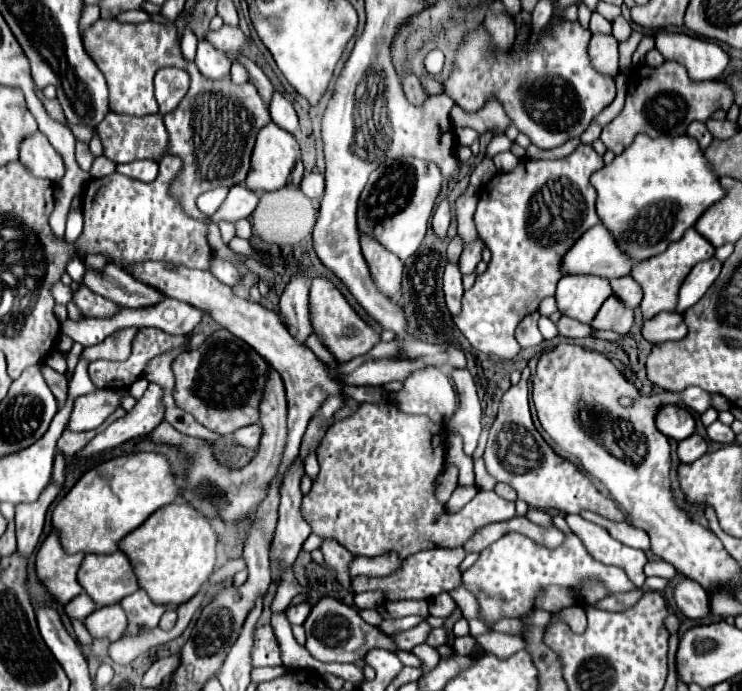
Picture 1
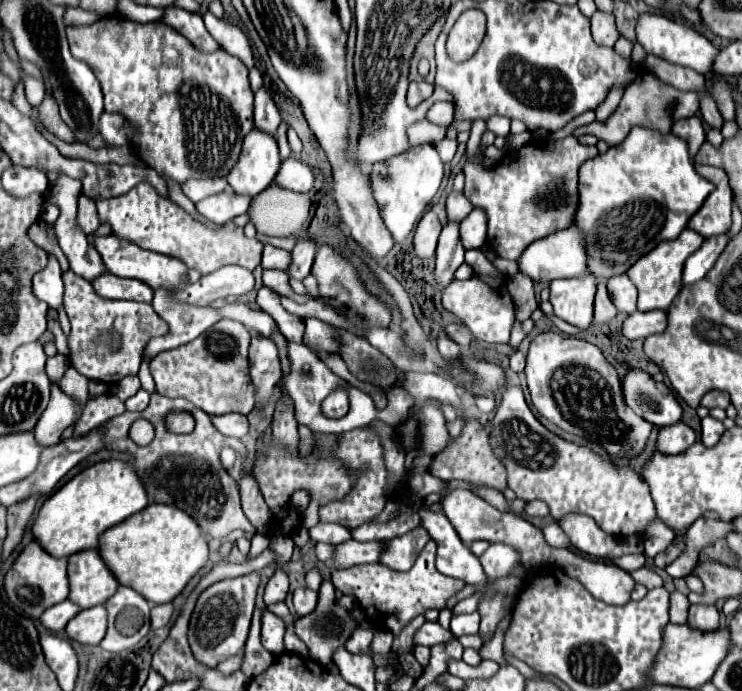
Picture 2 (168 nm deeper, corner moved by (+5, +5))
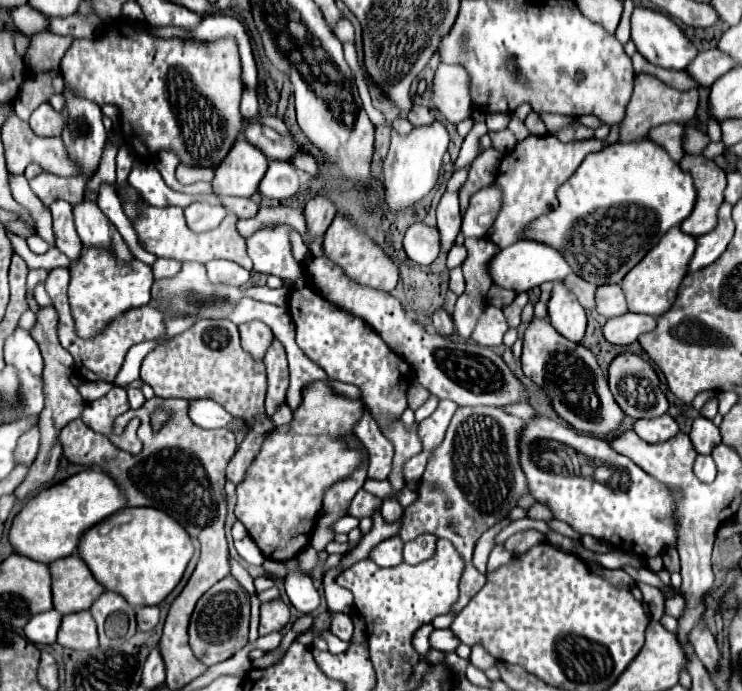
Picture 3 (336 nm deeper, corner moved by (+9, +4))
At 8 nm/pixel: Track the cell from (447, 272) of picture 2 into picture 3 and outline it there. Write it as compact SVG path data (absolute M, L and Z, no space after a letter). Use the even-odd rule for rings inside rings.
M446 191L438 203L436 215L438 215L438 231L440 231L442 251L448 253L454 247L456 237L460 233L462 217L460 217L460 207L458 207L458 193Z

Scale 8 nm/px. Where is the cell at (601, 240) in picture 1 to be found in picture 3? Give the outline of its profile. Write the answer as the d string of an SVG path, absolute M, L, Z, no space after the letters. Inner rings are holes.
M522 239L518 243L502 249L490 261L492 281L496 285L500 285L504 289L512 289L512 291L528 291L546 281L562 281L570 273L572 273L572 267L568 267L568 261L564 259L564 255L560 255L560 251L546 247L544 243L538 243L538 241L530 241L530 239Z

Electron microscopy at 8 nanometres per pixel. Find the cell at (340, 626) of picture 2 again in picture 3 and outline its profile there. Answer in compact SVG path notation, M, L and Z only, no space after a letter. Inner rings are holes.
M270 633L270 635L258 637L258 639L254 641L254 647L260 649L260 651L264 651L264 653L270 653L270 651L274 651L274 649L280 645L282 637L284 637L282 633Z

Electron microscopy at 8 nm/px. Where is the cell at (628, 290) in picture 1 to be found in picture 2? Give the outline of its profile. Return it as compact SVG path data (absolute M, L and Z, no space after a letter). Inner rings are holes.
M626 274L608 280L608 294L610 294L612 304L620 312L624 314L636 312L636 286L630 282Z

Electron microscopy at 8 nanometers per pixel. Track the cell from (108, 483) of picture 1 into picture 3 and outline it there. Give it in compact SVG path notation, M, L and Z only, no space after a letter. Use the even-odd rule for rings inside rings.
M86 469L62 483L42 489L34 499L30 499L14 517L10 527L10 543L20 555L28 555L30 559L42 563L52 563L76 553L78 543L88 529L124 507L128 507L128 499L124 499L118 483L104 471Z

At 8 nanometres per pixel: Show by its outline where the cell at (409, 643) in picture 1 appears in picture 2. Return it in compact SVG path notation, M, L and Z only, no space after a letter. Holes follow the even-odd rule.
M426 622L418 632L416 632L416 644L422 646L434 646L434 644L444 644L454 640L450 630L442 628L438 622Z

